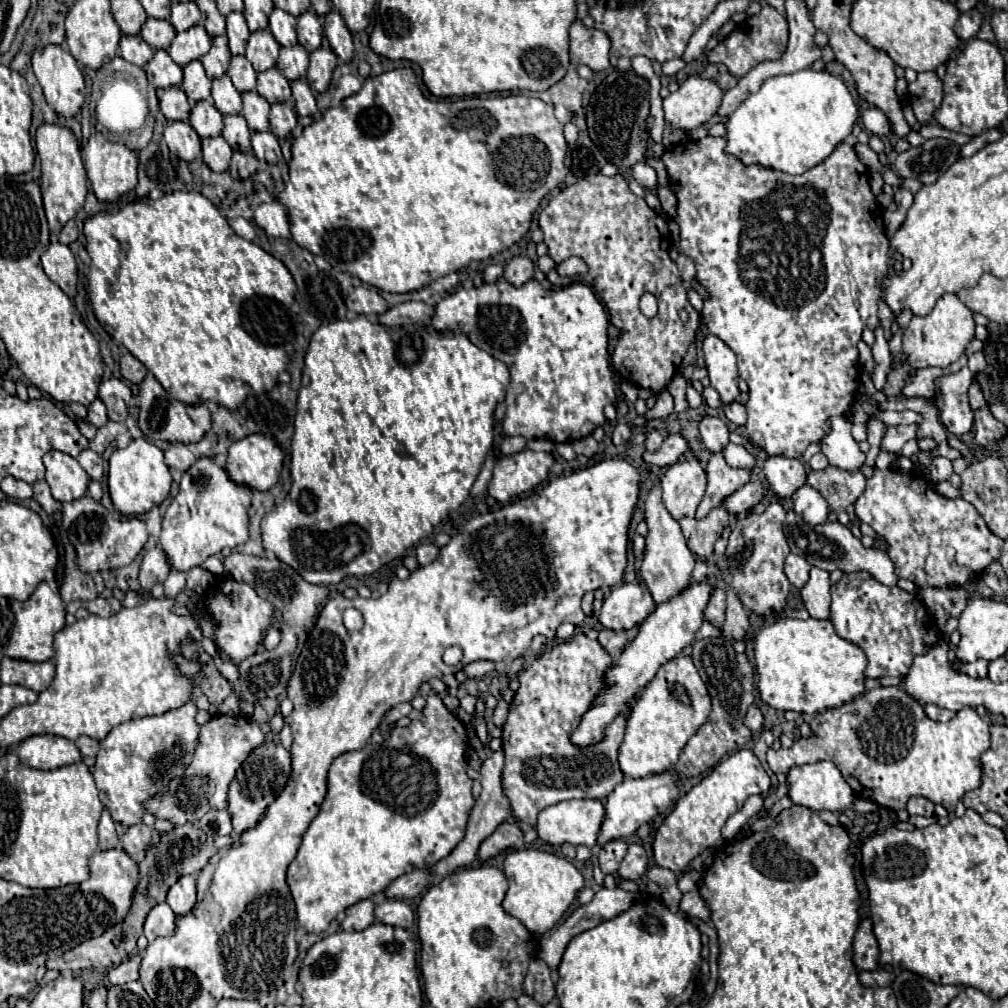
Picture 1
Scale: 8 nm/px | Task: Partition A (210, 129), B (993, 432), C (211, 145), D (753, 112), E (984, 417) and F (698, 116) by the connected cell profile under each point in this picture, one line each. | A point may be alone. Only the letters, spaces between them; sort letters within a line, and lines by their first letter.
A
B E
C
D
F

